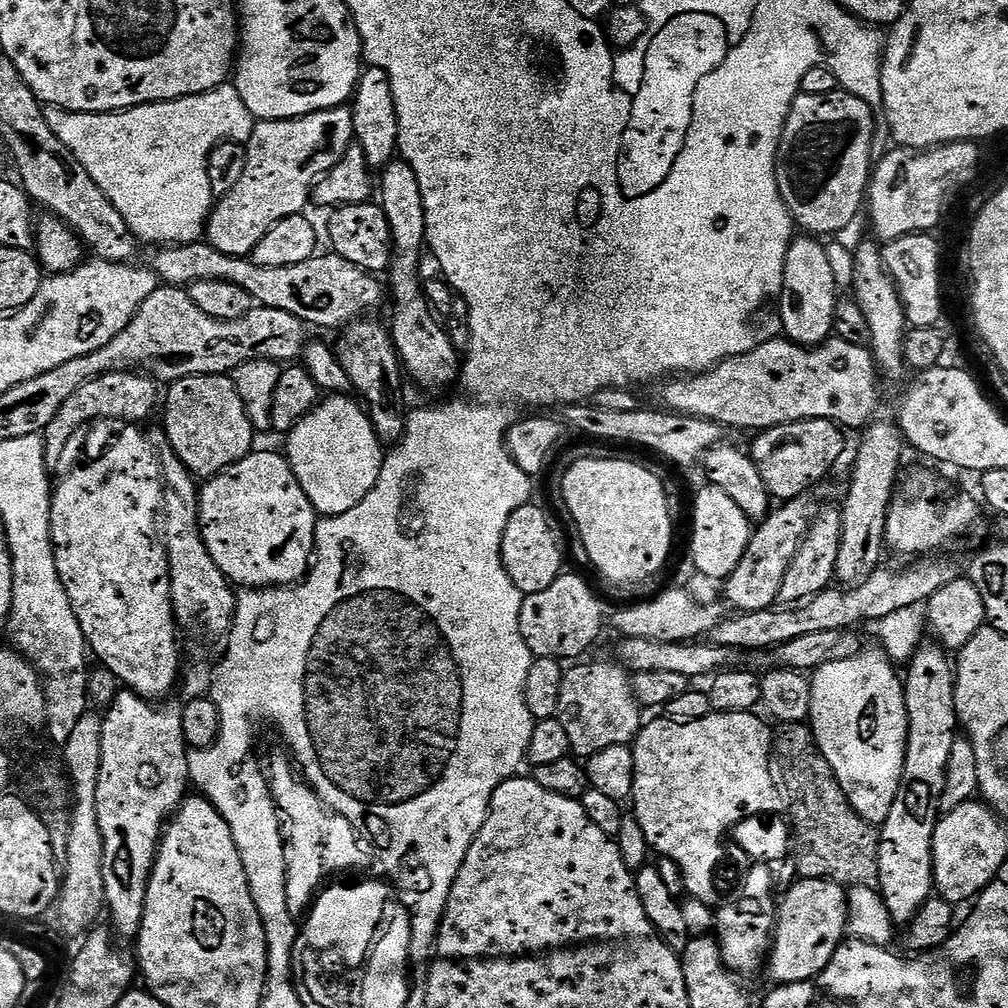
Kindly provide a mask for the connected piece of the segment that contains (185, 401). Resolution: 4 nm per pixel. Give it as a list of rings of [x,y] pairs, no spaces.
[[[231,375],[187,376],[169,388],[168,397],[162,400],[167,445],[193,477],[216,476],[253,451],[254,429]]]

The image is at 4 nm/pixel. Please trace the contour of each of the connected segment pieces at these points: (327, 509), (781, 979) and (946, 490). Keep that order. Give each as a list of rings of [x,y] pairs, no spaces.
[[[332,394],[321,399],[315,408],[309,410],[306,418],[302,418],[302,422],[298,422],[298,426],[294,426],[294,430],[286,436],[288,465],[294,470],[302,490],[306,490],[306,498],[310,498],[321,517],[337,516],[346,514],[346,510],[354,510],[354,506],[358,506],[362,498],[366,498],[366,494],[374,490],[384,465],[386,452],[380,437],[376,435],[372,417],[355,399],[352,401],[352,398],[348,394]]]
[[[797,879],[796,885],[779,901],[774,939],[766,961],[766,972],[773,976],[776,984],[797,984],[803,980],[812,982],[834,958],[834,950],[843,944],[848,927],[848,894],[846,888],[830,880]]]
[[[920,468],[899,481],[892,497],[892,508],[886,522],[886,544],[889,549],[901,552],[907,558],[921,554],[936,554],[951,542],[955,536],[968,532],[972,523],[980,516],[981,505],[968,496],[959,496],[936,472]]]

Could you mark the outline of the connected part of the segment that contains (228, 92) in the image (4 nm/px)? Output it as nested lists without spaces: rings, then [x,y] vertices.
[[[228,82],[197,96],[183,96],[181,100],[161,100],[159,104],[140,104],[136,108],[125,108],[122,112],[68,112],[64,108],[48,106],[45,107],[44,117],[46,122],[50,122],[50,130],[54,130],[54,134],[58,134],[58,138],[74,154],[74,158],[78,158],[78,162],[82,162],[82,166],[86,166],[86,174],[90,174],[90,178],[94,178],[94,182],[98,182],[98,186],[106,194],[106,198],[110,198],[110,202],[114,202],[118,214],[122,214],[122,218],[128,224],[129,233],[135,236],[137,241],[144,243],[145,240],[148,244],[156,244],[155,246],[195,244],[205,239],[208,214],[212,211],[214,203],[214,197],[210,190],[210,174],[208,173],[210,154],[214,150],[214,146],[224,143],[226,140],[232,140],[235,144],[244,144],[252,137],[254,127],[254,117],[250,114],[250,110],[246,110],[246,102],[242,102],[238,90]]]

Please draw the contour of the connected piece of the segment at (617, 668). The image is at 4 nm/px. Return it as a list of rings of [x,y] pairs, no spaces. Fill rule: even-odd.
[[[596,660],[593,664],[576,662],[562,678],[562,698],[556,716],[570,737],[572,752],[587,758],[606,750],[606,746],[631,745],[642,727],[642,709],[632,689],[632,676],[623,663]]]

